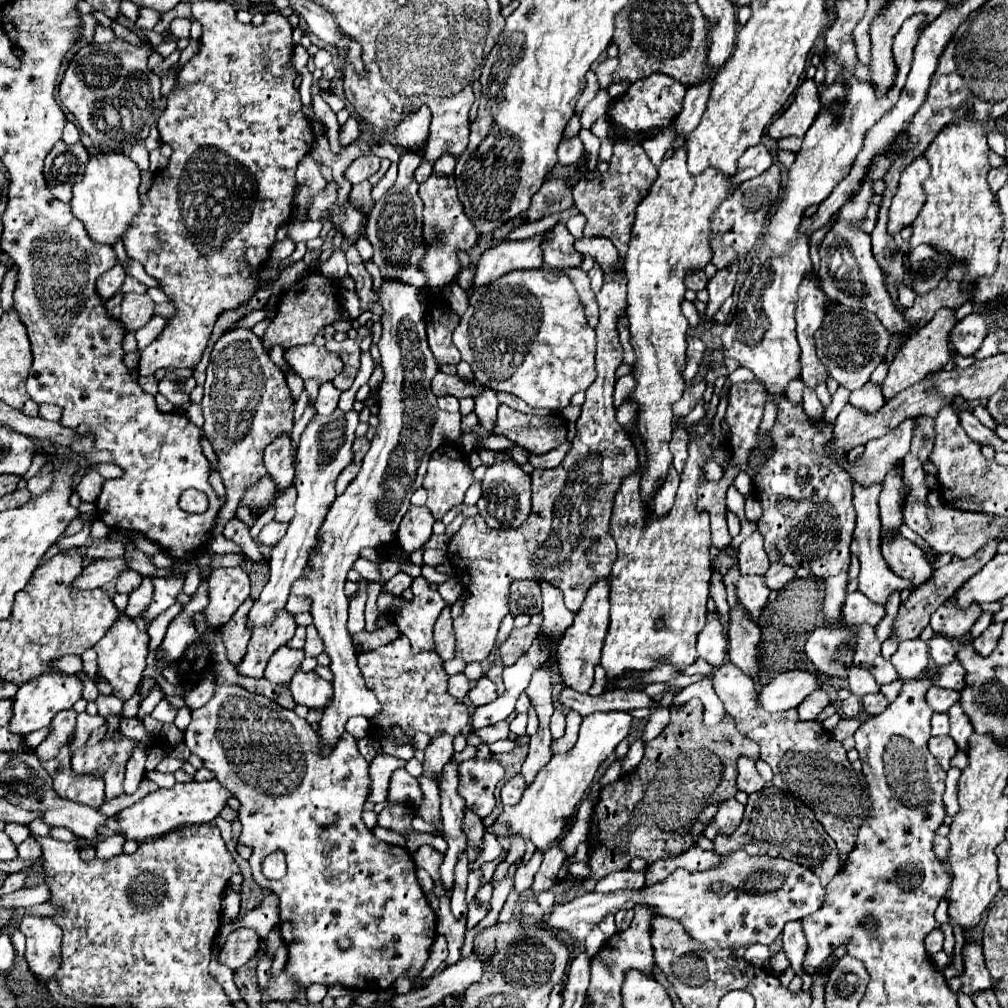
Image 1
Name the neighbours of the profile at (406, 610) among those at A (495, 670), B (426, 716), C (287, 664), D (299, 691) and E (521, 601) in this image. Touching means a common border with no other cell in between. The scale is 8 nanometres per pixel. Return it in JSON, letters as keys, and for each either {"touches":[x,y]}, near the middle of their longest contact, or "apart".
{"A":"apart","B":{"touches":[411,645]},"C":"apart","D":"apart","E":"apart"}

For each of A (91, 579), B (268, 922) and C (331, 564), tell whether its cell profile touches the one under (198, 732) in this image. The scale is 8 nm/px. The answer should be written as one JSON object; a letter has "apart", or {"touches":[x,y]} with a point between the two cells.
{"A":"apart","B":{"touches":[278,906]},"C":{"touches":[331,747]}}

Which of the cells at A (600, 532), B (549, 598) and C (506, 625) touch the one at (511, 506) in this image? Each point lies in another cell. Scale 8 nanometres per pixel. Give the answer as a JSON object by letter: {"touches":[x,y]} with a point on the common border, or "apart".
{"A":{"touches":[522,522]},"B":"apart","C":"apart"}

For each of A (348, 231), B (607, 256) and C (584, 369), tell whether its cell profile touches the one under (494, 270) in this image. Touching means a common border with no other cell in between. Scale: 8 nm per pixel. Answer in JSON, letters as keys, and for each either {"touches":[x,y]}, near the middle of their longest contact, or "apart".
{"A":"apart","B":"apart","C":{"touches":[506,274]}}

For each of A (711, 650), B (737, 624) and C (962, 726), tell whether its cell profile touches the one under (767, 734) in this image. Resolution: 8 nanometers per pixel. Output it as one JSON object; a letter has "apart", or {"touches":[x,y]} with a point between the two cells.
{"A":{"touches":[720,664]},"B":{"touches":[737,666]},"C":"apart"}

